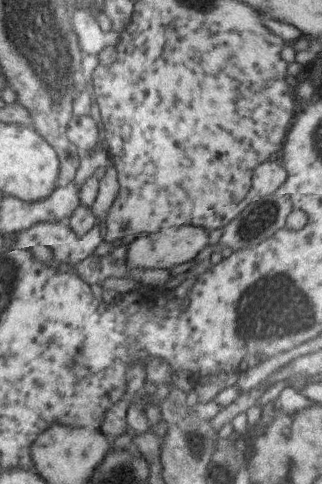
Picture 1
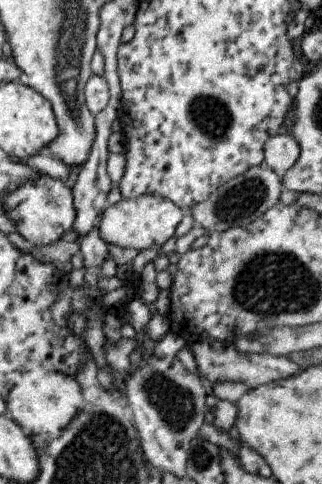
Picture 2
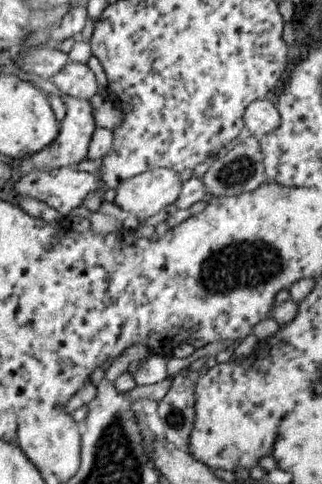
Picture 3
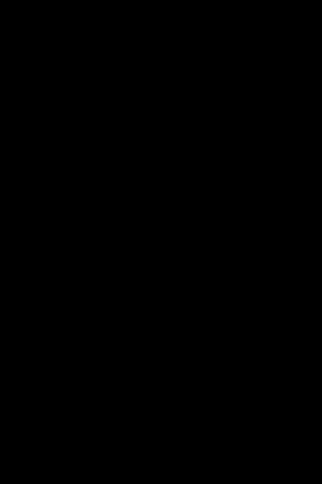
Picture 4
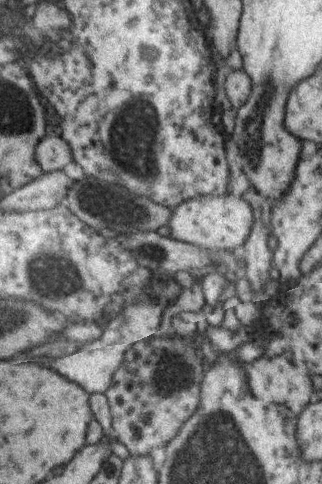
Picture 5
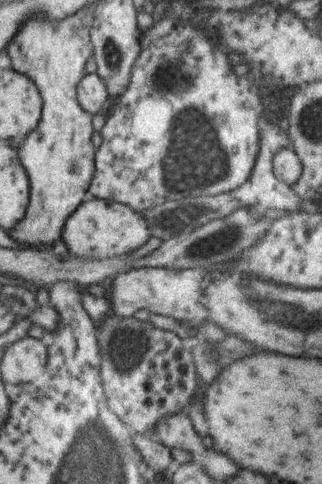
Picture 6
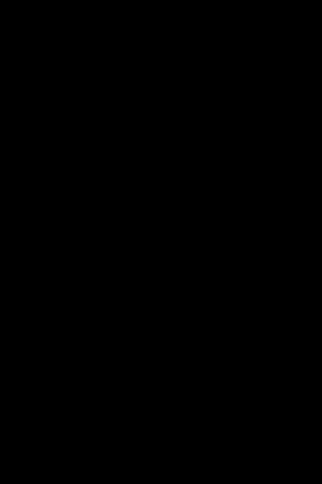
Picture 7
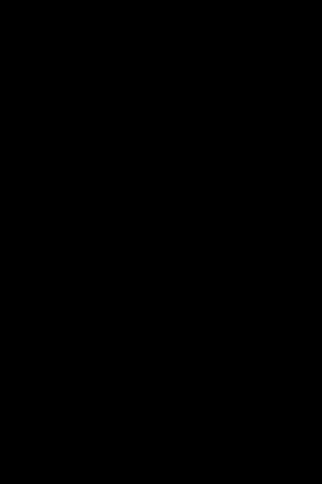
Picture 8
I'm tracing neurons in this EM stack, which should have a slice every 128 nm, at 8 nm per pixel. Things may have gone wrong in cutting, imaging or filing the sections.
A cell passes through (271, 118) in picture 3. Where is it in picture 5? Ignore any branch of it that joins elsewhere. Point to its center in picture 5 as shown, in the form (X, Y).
(53, 154)

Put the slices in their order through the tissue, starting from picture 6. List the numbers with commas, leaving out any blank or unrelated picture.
6, 5, 2, 1, 3

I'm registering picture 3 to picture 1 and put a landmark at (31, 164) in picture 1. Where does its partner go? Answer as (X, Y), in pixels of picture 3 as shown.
(14, 112)

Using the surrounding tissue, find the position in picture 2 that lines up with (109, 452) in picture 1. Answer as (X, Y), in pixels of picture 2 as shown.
(92, 424)

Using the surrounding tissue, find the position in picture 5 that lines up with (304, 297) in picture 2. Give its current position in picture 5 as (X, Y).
(27, 296)

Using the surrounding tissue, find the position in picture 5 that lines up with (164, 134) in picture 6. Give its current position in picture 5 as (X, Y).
(172, 131)

